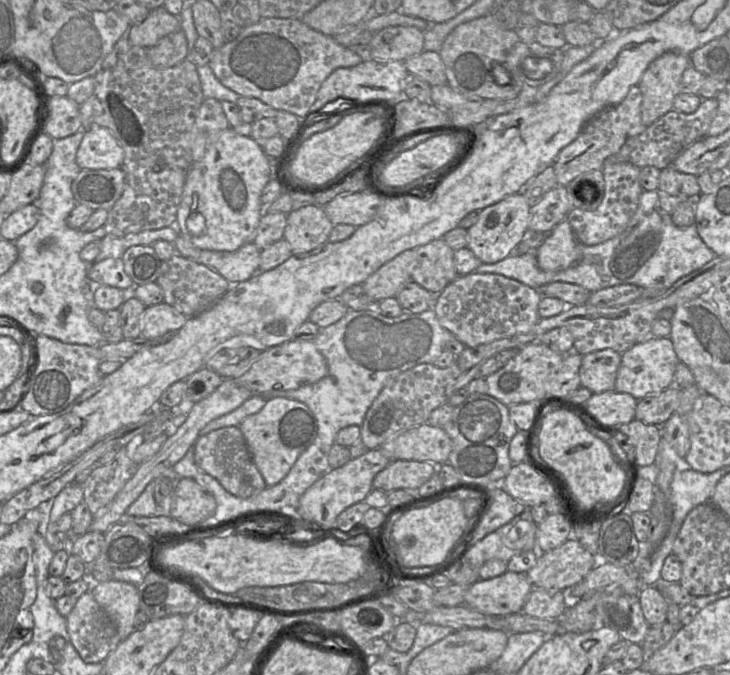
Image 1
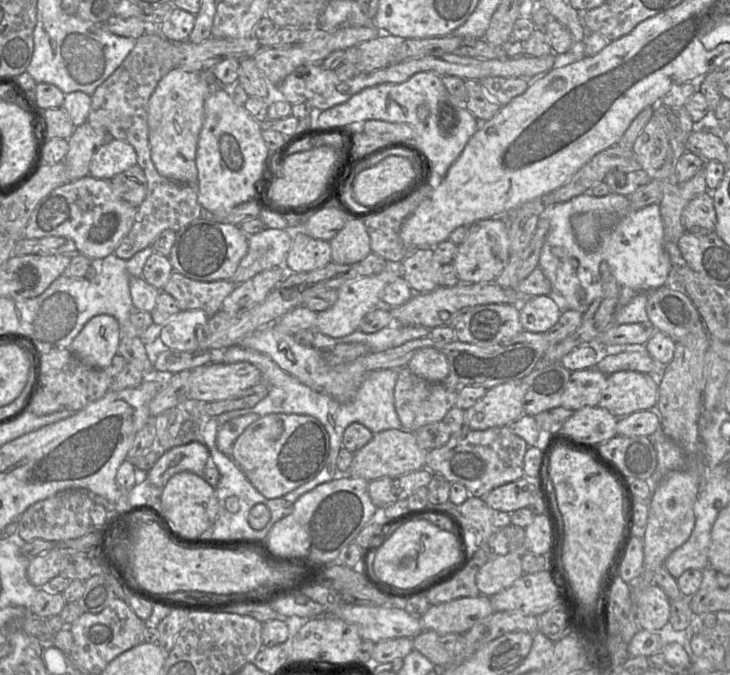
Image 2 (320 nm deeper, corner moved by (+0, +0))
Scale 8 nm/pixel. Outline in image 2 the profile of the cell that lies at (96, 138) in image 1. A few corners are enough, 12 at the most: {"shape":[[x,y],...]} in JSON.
{"shape":[[111,139],[93,155],[89,175],[110,180],[137,165],[134,147]]}

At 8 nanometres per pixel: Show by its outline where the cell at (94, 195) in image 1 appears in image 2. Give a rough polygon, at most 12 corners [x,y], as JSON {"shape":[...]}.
{"shape":[[134,165],[109,180],[112,191],[136,208],[147,180]]}

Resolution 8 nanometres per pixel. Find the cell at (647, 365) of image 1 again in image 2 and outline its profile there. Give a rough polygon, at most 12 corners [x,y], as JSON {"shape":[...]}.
{"shape":[[608,375],[598,406],[621,418],[655,409],[657,376]]}

